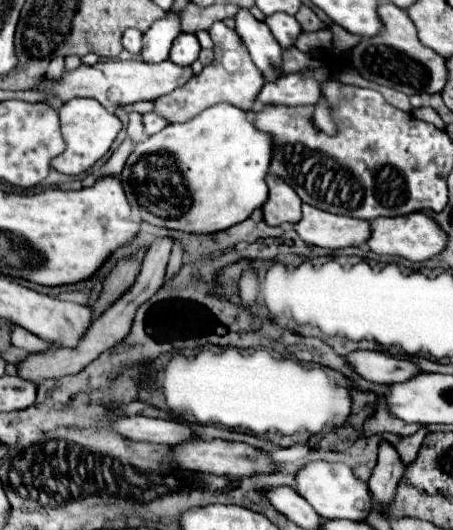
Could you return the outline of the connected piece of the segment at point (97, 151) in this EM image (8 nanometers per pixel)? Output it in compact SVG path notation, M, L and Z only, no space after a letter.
M81 97L71 99L59 109L59 117L61 117L61 133L67 149L63 155L53 159L53 169L65 175L81 175L89 171L111 149L117 133L121 131L121 121L95 99L81 99Z

